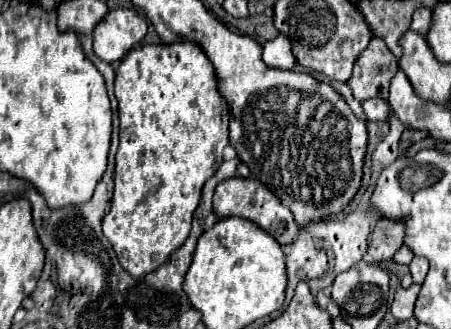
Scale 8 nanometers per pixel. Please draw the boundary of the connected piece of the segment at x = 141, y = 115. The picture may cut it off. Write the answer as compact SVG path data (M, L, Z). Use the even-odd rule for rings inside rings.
M184 42L184 44L158 44L158 46L148 46L142 44L138 48L134 48L128 56L122 58L122 64L116 72L116 82L114 82L114 94L118 100L118 114L120 114L120 146L116 152L116 170L114 170L114 196L110 202L110 210L106 212L104 220L102 220L102 232L104 236L110 240L122 268L130 274L130 276L144 276L148 272L154 272L156 268L160 268L172 252L176 252L184 240L190 234L192 228L192 218L194 218L194 210L200 204L200 196L202 196L202 186L204 182L214 174L214 166L220 160L222 150L228 146L230 138L228 138L228 116L216 116L216 72L212 68L212 62L204 56L204 50L192 42Z

